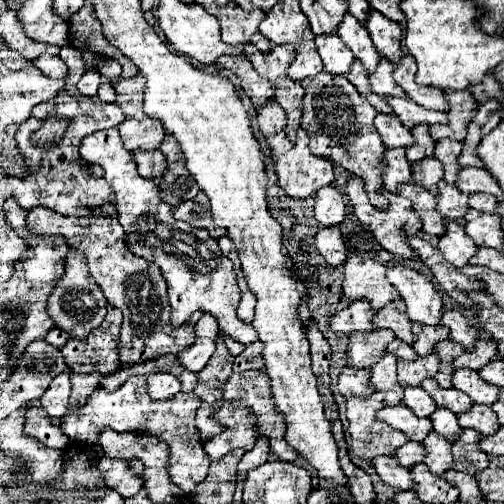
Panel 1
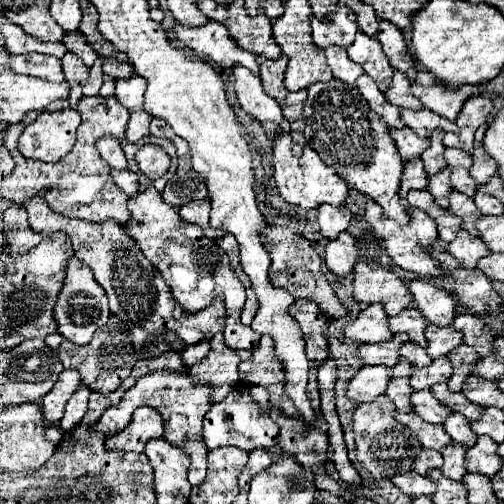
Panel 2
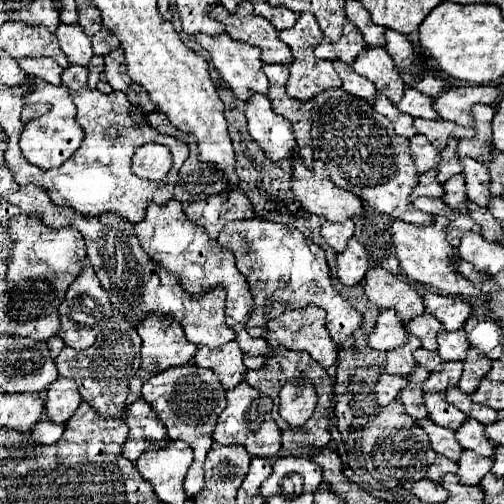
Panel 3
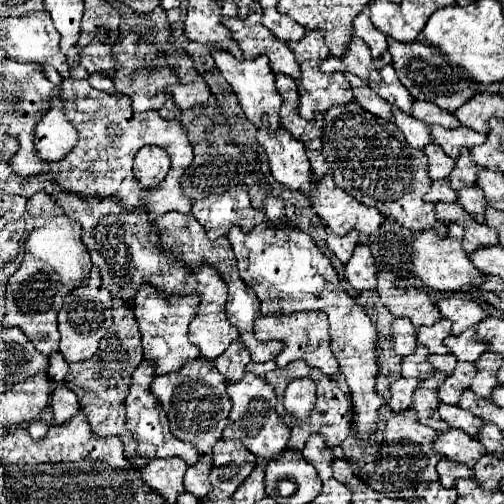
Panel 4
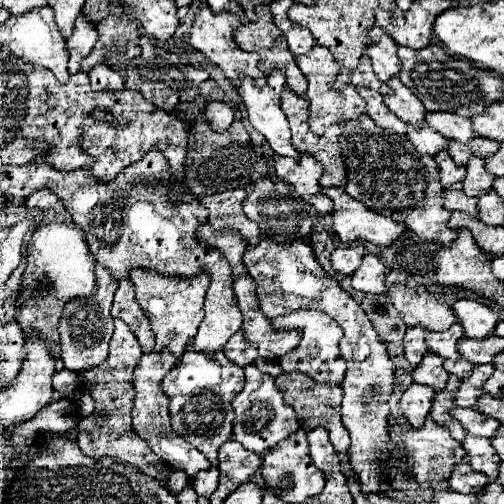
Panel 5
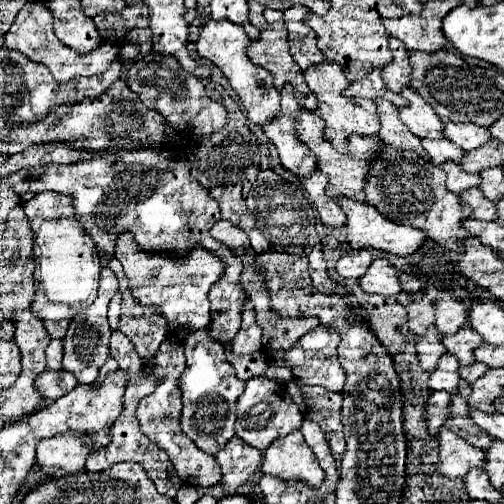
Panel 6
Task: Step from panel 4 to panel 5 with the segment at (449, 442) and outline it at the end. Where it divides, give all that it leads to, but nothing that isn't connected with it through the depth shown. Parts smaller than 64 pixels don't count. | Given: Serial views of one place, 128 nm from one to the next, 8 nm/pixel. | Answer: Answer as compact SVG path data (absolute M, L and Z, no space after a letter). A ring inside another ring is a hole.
M466 436L466 440L462 440L460 444L466 452L466 462L476 470L476 472L482 472L490 478L496 478L498 476L498 464L500 464L500 458L498 454L494 452L492 444L488 438L480 438L480 436Z

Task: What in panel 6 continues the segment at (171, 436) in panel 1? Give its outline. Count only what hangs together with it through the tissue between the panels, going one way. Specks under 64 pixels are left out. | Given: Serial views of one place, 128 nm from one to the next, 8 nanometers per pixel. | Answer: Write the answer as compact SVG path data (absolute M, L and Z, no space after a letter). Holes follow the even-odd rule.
M208 329L193 332L184 339L186 370L180 376L182 390L182 432L194 440L194 444L208 452L218 454L224 444L234 436L236 422L236 400L244 392L244 380L240 380L226 360L224 346L212 339ZM218 350L218 352L216 352Z

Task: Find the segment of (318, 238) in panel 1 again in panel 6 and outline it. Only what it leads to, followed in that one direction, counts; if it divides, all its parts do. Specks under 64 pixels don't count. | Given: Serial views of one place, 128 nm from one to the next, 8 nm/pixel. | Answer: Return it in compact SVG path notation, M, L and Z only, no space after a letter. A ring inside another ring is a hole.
M376 258L368 272L358 278L360 288L370 294L384 294L384 296L396 296L400 292L400 282L398 282L398 272L386 258Z

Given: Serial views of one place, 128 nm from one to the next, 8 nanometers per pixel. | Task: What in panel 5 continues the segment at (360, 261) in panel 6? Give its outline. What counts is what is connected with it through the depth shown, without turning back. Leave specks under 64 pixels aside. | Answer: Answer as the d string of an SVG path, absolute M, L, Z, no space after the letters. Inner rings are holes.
M352 244L352 246L338 246L338 248L332 252L330 262L332 262L334 272L354 274L356 268L360 266L360 258L362 258L362 254L358 252L358 246Z

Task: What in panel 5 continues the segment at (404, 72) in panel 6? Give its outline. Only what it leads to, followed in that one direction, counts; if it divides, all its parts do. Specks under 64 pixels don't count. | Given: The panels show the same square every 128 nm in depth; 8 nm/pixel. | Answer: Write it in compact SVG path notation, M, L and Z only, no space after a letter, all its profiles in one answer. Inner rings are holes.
M376 24L372 28L368 28L368 38L372 40L366 48L366 56L372 60L374 72L376 76L386 82L390 76L400 72L400 60L396 56L396 42L382 32L382 28L378 28Z

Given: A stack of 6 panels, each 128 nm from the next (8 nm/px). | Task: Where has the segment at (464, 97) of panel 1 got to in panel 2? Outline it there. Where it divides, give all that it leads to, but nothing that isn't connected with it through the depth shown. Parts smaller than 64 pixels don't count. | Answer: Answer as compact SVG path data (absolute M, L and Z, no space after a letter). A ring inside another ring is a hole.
M476 94L476 96L470 96L460 114L458 114L458 132L444 132L444 138L442 138L442 144L444 146L452 146L452 148L460 148L460 150L466 150L466 152L472 152L474 148L474 132L478 130L480 124L484 124L488 120L492 112L492 102L484 96L484 94Z

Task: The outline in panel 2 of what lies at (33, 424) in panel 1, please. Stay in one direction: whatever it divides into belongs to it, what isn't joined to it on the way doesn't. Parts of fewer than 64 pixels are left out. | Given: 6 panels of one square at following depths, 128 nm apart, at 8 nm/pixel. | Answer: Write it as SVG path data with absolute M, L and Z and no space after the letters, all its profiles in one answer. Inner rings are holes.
M48 424L48 426L44 428L44 436L46 436L46 440L50 440L54 446L60 444L60 440L64 438L64 434L66 434L66 432L64 432L60 426L56 426L56 424L54 424L54 426Z

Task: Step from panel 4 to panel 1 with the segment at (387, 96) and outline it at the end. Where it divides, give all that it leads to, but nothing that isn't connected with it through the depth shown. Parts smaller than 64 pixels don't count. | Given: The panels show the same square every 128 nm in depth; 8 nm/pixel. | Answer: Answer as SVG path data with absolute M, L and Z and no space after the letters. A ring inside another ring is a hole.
M346 12L344 20L340 22L340 28L336 32L342 38L342 42L352 50L352 54L364 64L364 68L368 72L374 72L380 62L380 54L376 52L364 24L360 24L350 12Z

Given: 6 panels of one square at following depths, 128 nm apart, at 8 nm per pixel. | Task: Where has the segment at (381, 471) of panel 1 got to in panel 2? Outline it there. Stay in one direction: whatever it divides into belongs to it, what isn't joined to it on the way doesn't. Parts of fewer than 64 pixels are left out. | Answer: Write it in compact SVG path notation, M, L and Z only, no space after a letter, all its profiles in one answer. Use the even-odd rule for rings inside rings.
M398 472L396 476L390 478L390 482L394 486L398 486L402 492L406 492L408 496L432 496L436 490L436 484L432 480L428 480L426 476L420 476L416 472Z

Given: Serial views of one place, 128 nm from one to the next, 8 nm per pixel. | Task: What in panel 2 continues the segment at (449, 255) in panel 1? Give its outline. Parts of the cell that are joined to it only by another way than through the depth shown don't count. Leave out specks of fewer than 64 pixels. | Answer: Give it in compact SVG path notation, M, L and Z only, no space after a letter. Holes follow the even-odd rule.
M460 230L458 236L448 244L448 254L454 256L464 268L476 268L476 262L482 256L488 256L490 250L482 244L480 238L468 234L466 230Z

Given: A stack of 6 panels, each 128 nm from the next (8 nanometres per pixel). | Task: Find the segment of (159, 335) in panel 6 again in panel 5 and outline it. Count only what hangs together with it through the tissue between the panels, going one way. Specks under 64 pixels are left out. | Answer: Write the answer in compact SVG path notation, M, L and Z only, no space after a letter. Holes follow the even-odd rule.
M128 278L120 280L120 286L118 286L116 296L114 296L112 316L124 320L130 326L130 330L138 336L138 342L140 342L140 346L146 354L152 352L154 332L150 328L150 322L148 322L146 314L142 312L142 308L138 306L138 302L134 298L134 288L132 288Z

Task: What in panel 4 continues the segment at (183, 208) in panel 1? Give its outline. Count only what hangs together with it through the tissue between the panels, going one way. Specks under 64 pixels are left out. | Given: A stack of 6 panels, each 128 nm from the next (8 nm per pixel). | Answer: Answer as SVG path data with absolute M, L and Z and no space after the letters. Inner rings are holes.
M238 184L234 186L230 192L224 192L228 196L208 196L208 198L202 198L202 200L196 200L192 204L192 216L206 228L206 234L210 240L216 240L220 236L224 236L232 224L238 224L244 232L252 230L254 228L254 216L256 216L256 210L252 208L250 204L250 198L248 198L248 188L244 184Z

